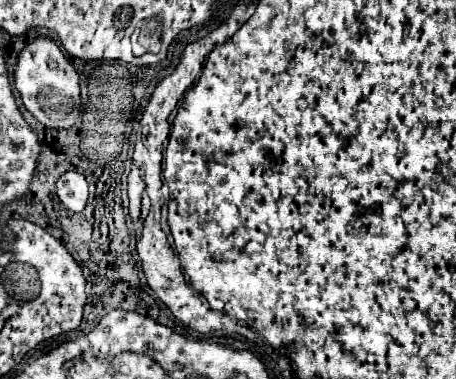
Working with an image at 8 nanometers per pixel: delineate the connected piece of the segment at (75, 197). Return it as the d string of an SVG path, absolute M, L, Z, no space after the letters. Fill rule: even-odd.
M66 171L58 177L56 181L56 193L58 199L74 213L82 211L88 199L88 183L82 173L76 171Z

